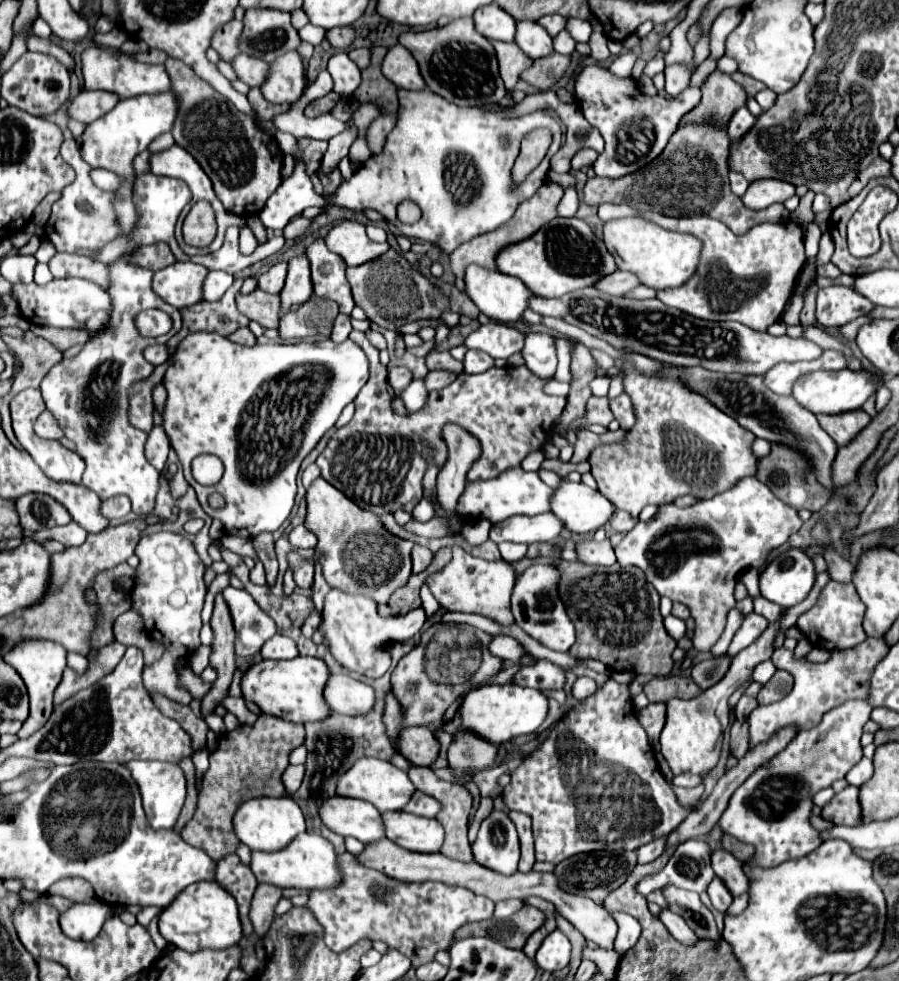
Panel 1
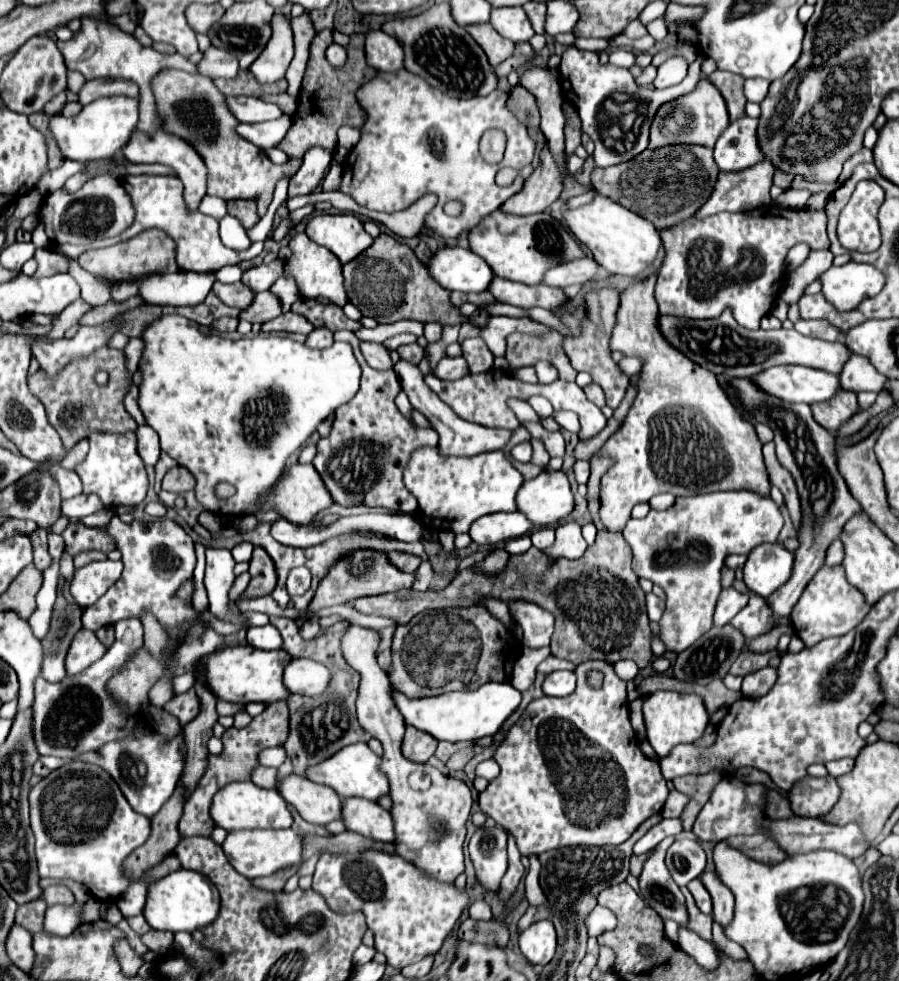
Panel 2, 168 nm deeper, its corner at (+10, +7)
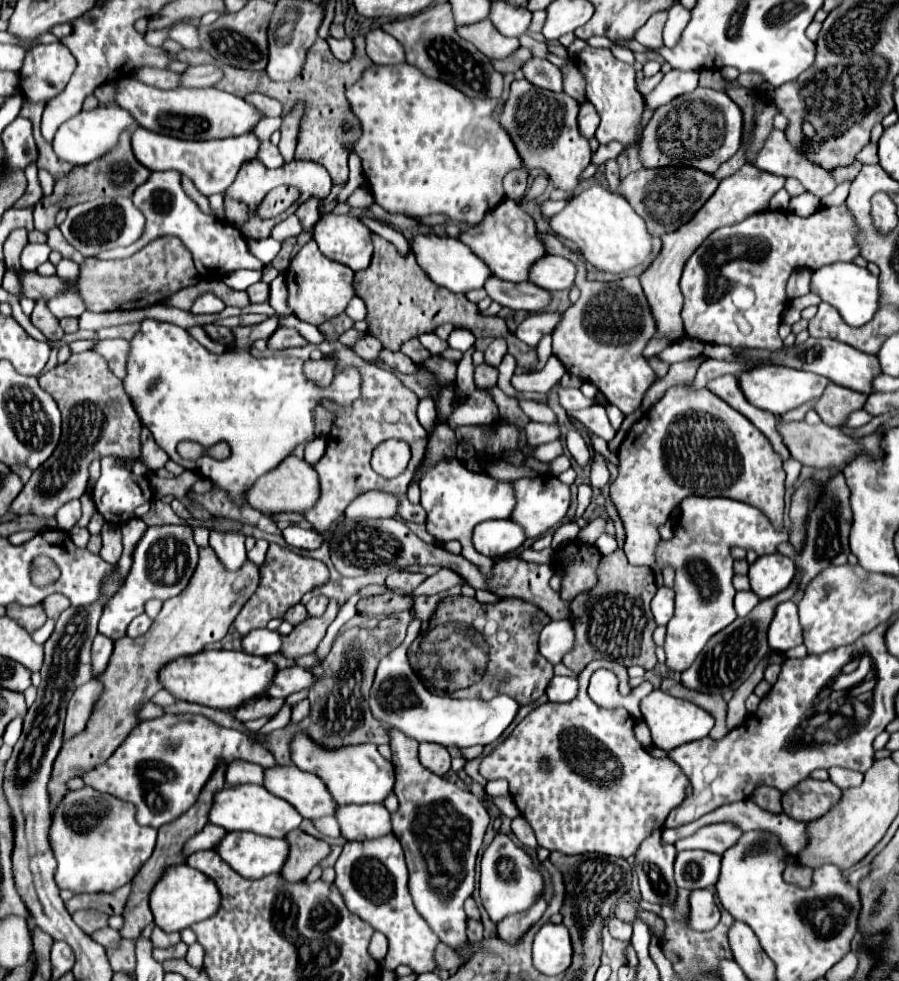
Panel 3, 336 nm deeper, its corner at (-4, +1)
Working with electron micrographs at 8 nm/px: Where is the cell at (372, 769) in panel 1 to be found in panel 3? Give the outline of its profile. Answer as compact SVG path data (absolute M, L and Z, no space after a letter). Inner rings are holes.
M305 734L297 736L291 744L291 760L305 772L319 776L339 806L345 804L375 804L383 802L395 786L395 772L393 764L385 760L375 744L359 744L359 746L345 746L337 750L323 750L315 746Z

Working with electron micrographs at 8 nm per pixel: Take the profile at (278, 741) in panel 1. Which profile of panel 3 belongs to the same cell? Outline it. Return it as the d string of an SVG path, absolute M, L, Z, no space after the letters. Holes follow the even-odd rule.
M301 700L297 706L293 706L293 712L291 712L291 724L301 722L307 714L309 714L309 702L307 702L307 700Z

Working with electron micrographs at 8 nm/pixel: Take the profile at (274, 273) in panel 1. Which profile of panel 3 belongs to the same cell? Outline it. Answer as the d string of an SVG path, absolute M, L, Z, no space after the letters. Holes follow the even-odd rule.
M257 282L247 288L247 294L249 294L251 302L267 302L269 300L269 284Z

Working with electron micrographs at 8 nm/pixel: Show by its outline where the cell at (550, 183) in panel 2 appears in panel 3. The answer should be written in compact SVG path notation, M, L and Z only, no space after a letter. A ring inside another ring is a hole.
M523 78L511 84L511 94L501 114L501 124L511 134L523 162L531 166L541 166L549 174L551 184L565 192L577 190L579 176L591 162L589 140L585 140L577 130L577 112L579 102L565 92L555 94L549 90L541 90Z

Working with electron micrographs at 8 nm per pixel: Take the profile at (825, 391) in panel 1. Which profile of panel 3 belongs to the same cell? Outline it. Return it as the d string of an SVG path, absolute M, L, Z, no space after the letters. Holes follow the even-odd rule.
M763 366L763 368L755 368L755 370L739 376L739 386L741 386L743 394L749 398L749 402L759 406L761 410L771 410L775 416L781 416L807 402L815 404L821 398L827 384L829 384L829 380L819 374L811 374L805 370L793 370L793 368L785 368L785 366Z

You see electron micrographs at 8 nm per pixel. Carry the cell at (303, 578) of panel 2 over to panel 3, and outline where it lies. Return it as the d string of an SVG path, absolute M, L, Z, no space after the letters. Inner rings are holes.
M313 596L309 602L307 602L307 612L309 616L321 616L327 608L327 598L325 596Z

